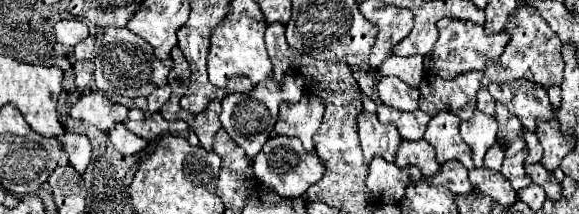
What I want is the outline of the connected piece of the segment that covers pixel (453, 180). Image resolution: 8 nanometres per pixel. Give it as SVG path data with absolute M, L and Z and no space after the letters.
M459 161L443 163L441 171L437 175L429 177L427 183L435 185L435 187L447 187L455 195L465 195L473 189L469 183L469 177L467 177L467 169Z

